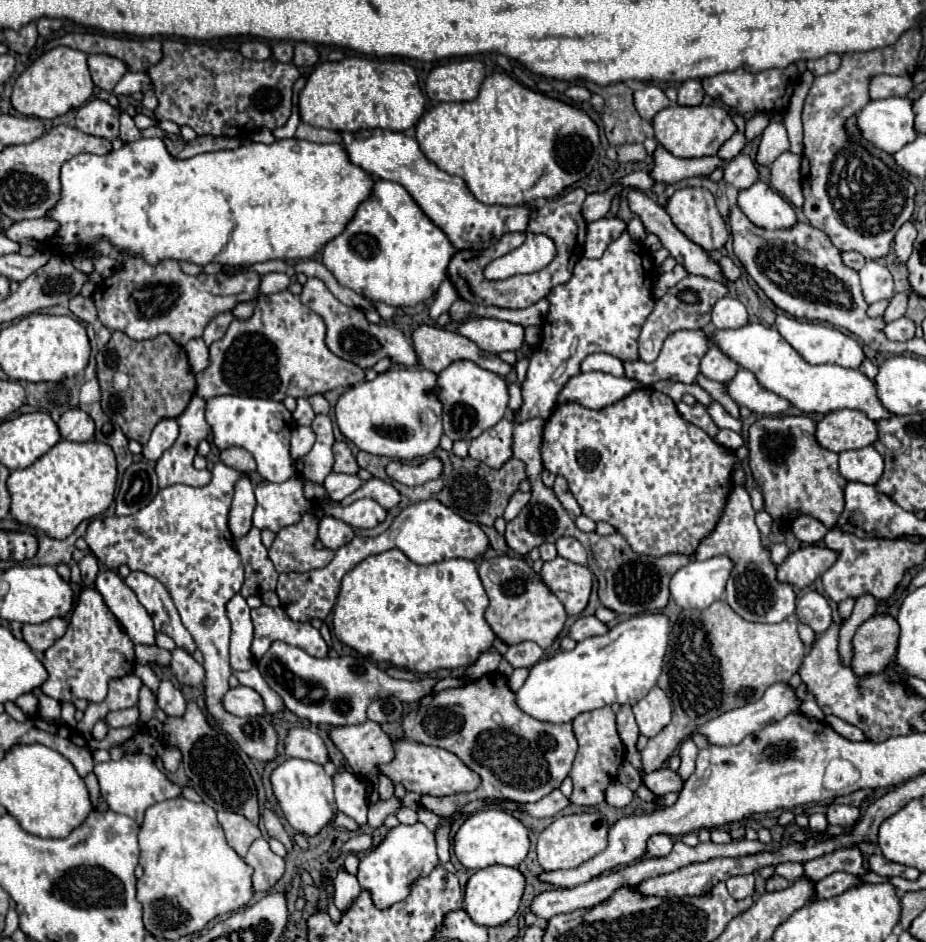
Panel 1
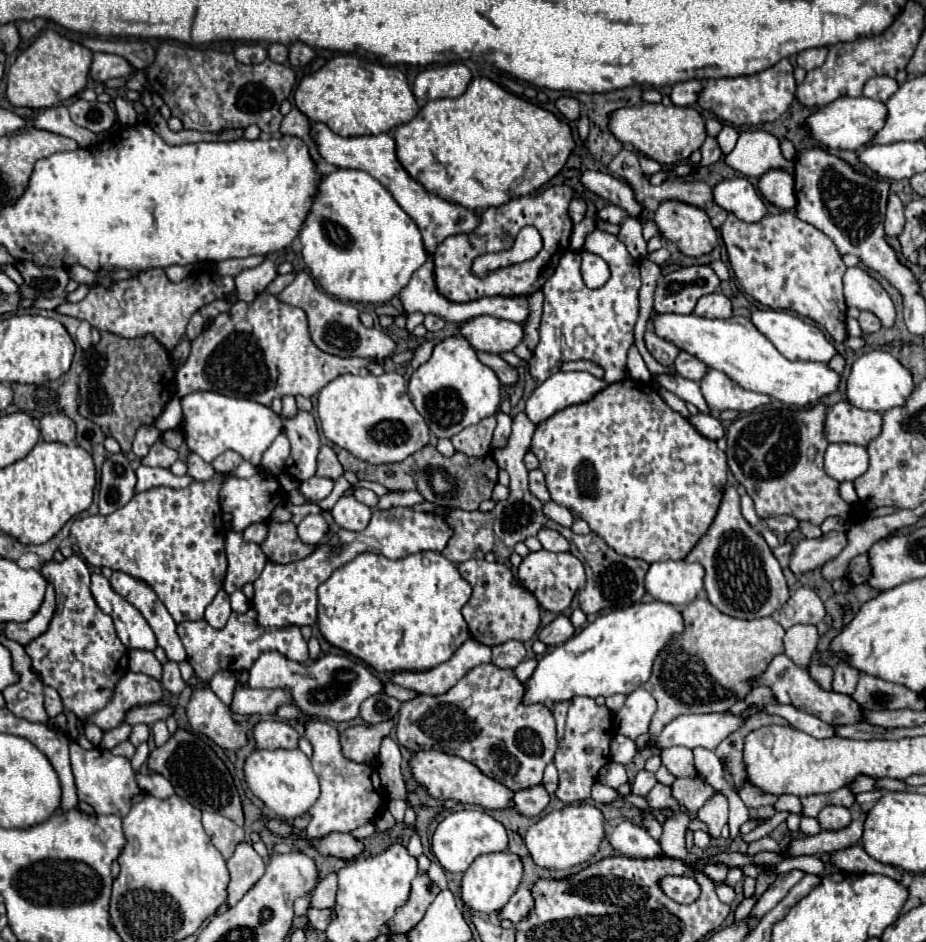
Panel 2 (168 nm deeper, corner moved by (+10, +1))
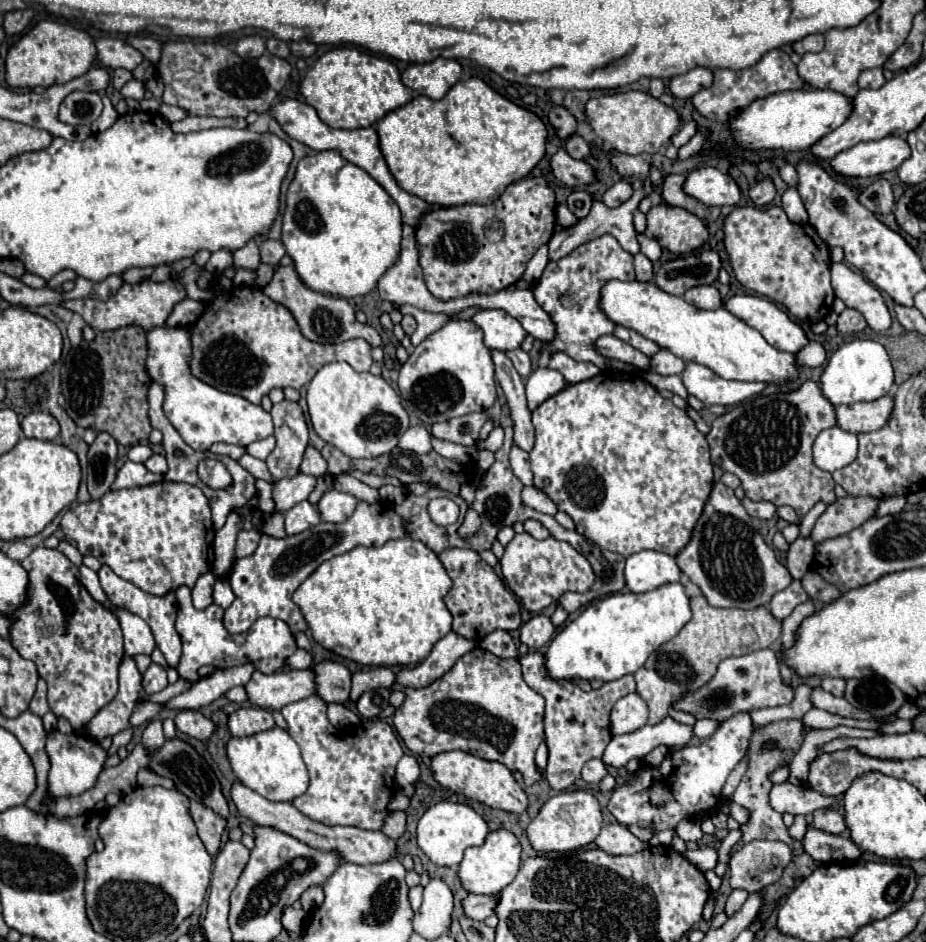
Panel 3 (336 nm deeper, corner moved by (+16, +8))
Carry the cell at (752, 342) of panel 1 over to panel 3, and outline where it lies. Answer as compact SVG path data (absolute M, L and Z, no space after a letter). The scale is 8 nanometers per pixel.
M608 280L600 290L600 310L614 324L642 334L660 348L668 348L684 362L704 364L726 380L784 384L786 380L796 378L794 356L772 348L758 330L732 316L726 308L700 310L684 302L684 298L656 288L654 282Z

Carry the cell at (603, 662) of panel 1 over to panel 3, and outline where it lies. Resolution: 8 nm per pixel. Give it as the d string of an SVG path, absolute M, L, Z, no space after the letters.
M680 582L664 584L644 594L628 592L628 594L612 594L606 598L600 598L592 602L584 612L580 612L578 618L568 622L560 634L556 634L546 654L548 674L552 678L564 678L564 680L582 678L582 680L602 680L602 682L618 680L624 674L634 674L646 662L652 650L672 640L680 632L680 628L690 620L690 616L692 616L690 600Z

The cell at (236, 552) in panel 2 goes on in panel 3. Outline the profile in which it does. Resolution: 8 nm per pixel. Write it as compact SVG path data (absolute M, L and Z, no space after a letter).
M240 530L238 540L236 540L236 558L250 556L256 550L258 540L260 540L258 530Z

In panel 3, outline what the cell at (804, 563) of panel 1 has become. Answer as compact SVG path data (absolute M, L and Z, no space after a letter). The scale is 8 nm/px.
M844 496L836 498L824 514L816 520L816 526L812 530L814 542L824 542L828 538L842 536L860 524L864 524L868 518L874 516L880 500L872 496Z

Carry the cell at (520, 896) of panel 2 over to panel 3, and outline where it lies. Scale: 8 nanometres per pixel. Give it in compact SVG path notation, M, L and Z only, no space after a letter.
M468 894L462 900L462 908L464 908L464 916L472 918L472 920L484 920L488 916L494 914L494 906L496 906L496 898L494 896L476 896L476 894Z

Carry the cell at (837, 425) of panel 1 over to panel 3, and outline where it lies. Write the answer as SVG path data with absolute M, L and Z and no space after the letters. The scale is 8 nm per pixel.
M892 394L882 396L880 400L872 400L872 402L836 406L838 426L854 434L874 432L874 430L880 430L888 422L892 408L894 408Z

